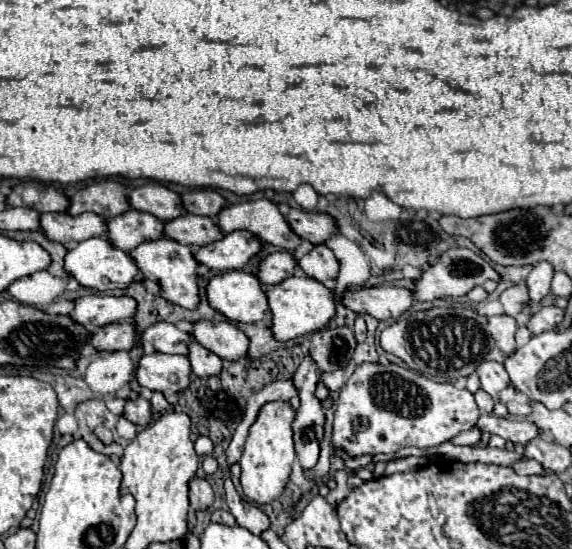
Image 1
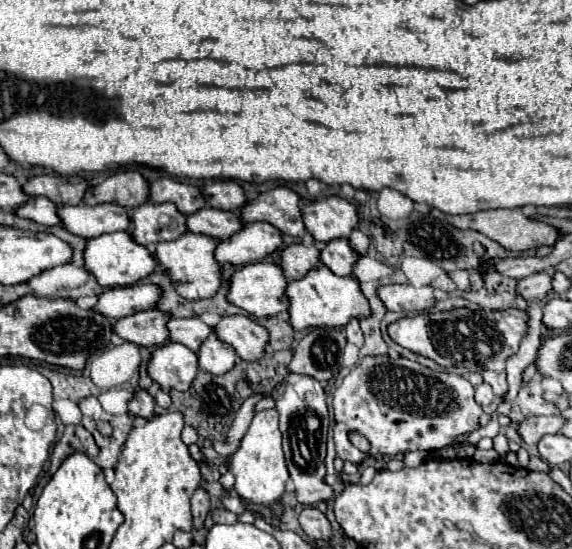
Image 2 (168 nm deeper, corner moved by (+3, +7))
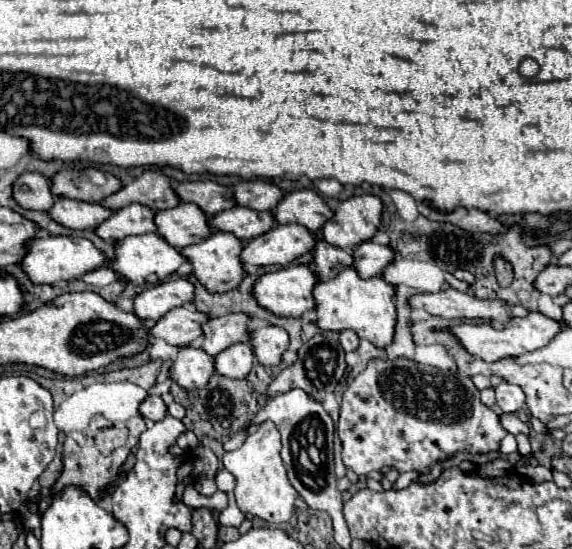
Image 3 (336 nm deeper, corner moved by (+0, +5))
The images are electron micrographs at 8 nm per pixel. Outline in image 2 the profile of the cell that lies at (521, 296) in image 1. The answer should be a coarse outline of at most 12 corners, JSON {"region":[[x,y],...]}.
{"region":[[533,273],[519,281],[523,299],[545,299],[553,289],[553,275]]}

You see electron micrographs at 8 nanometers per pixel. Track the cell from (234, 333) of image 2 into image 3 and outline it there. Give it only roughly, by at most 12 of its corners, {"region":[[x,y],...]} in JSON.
{"region":[[274,325],[250,331],[260,365],[278,365],[288,333]]}

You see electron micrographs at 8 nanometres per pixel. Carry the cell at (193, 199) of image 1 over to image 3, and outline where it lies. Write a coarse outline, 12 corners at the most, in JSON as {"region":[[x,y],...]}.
{"region":[[238,181],[236,205],[272,211],[282,191],[266,181]]}

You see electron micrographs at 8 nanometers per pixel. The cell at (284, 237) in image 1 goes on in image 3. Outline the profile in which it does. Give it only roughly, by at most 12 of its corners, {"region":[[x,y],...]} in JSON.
{"region":[[314,189],[284,195],[276,223],[298,223],[318,231],[330,207]]}

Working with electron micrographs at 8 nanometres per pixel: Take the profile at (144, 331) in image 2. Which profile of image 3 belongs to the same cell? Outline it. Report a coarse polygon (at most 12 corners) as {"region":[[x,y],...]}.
{"region":[[174,307],[148,331],[184,347],[202,337],[204,313]]}

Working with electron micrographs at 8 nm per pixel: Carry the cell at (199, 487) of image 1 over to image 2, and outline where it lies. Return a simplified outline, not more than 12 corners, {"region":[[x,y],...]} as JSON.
{"region":[[197,489],[191,497],[195,529],[203,529],[209,513],[207,491]]}

